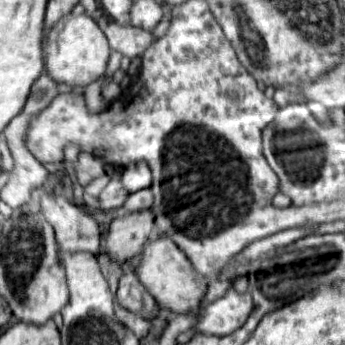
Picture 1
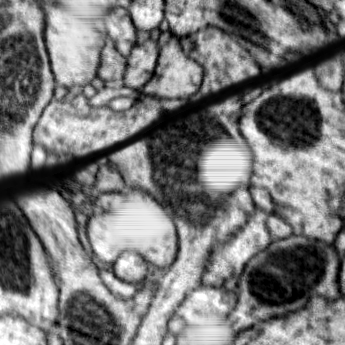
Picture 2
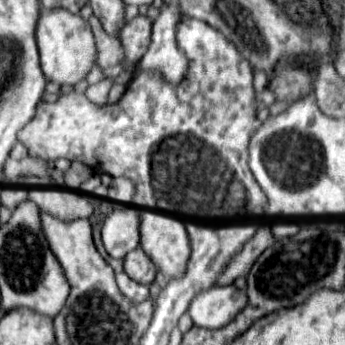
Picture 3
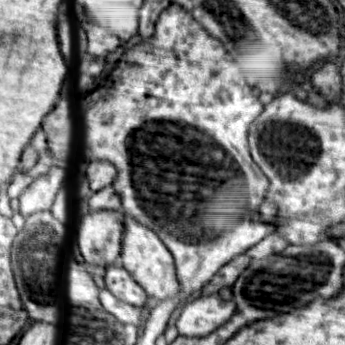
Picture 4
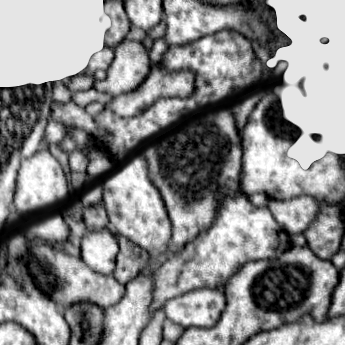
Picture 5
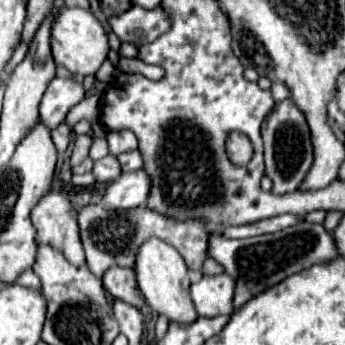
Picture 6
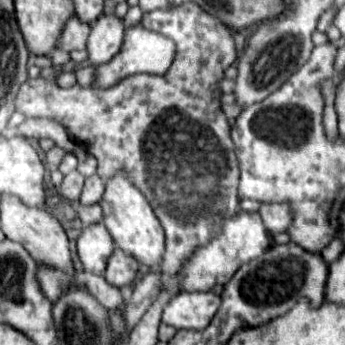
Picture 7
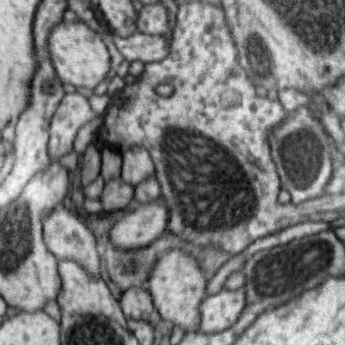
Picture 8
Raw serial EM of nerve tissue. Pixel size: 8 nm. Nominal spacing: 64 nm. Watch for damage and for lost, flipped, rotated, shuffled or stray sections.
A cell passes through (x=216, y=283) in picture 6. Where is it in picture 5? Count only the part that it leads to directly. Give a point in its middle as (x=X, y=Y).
(x=202, y=308)

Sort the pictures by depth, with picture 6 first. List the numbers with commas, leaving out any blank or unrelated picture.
6, 8, 1, 4, 3, 2, 7, 5

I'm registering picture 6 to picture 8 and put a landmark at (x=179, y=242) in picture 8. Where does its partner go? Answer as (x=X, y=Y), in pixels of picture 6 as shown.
(x=156, y=222)

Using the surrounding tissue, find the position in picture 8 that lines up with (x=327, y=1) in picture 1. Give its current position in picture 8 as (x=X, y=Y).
(x=328, y=0)

